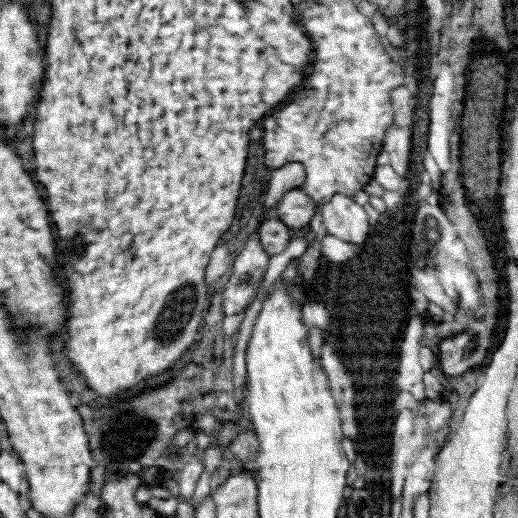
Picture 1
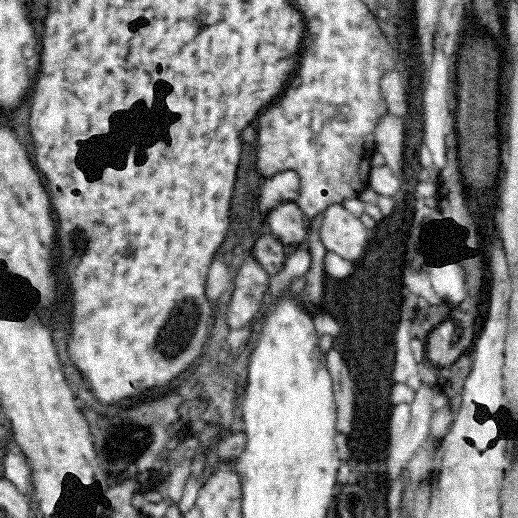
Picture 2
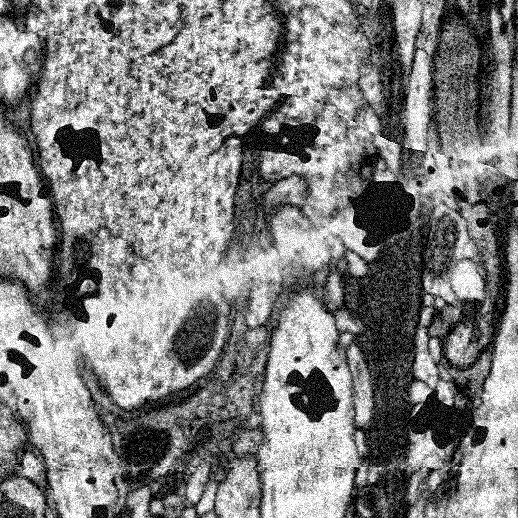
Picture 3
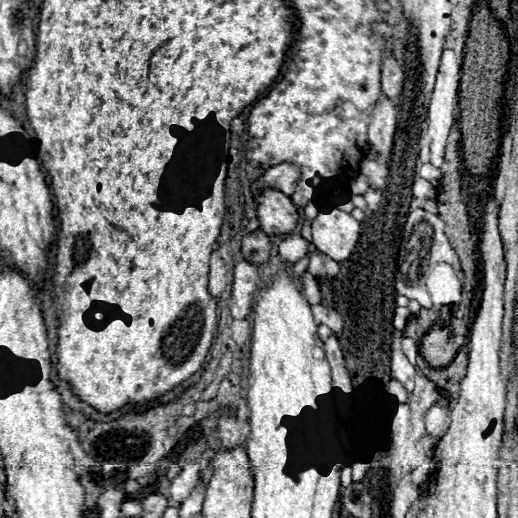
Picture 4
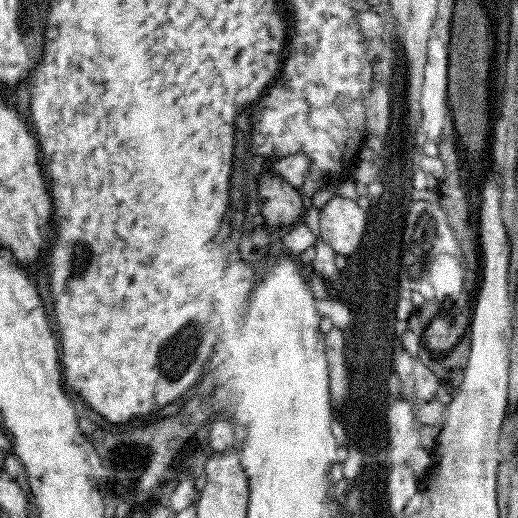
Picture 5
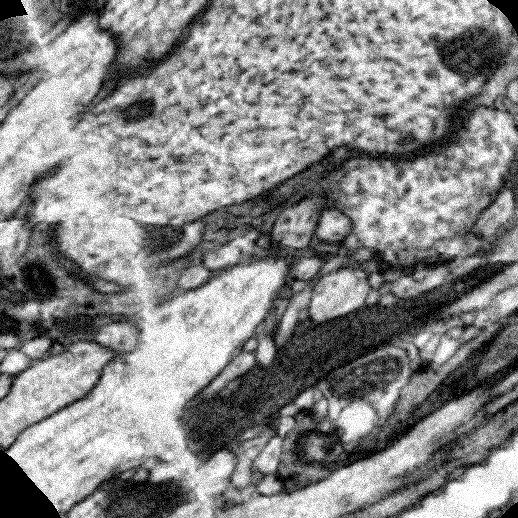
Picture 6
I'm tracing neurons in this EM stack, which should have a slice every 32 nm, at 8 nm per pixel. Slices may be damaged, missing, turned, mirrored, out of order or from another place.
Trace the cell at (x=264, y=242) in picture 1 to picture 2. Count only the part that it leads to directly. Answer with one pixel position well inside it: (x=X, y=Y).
(x=269, y=252)

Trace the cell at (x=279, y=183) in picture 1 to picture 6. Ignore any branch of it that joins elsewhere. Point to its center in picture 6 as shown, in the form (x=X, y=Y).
(x=334, y=227)

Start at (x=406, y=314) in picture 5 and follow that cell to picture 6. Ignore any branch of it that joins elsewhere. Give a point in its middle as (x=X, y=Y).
(x=303, y=401)

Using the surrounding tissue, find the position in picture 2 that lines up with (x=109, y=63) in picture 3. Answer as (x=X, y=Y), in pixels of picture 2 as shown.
(x=106, y=56)

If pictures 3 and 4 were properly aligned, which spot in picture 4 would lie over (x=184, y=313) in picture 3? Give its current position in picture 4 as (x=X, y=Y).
(x=173, y=311)

